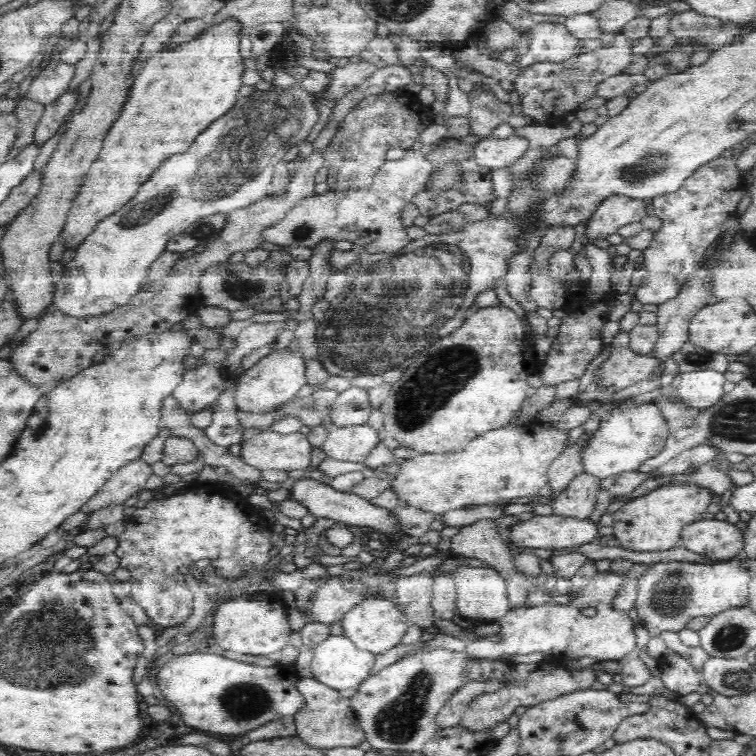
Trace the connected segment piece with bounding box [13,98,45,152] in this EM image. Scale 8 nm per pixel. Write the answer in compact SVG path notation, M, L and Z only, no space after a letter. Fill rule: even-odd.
M22 98L15 108L18 115L17 136L13 148L24 152L28 145L33 144L34 128L43 115L45 105Z

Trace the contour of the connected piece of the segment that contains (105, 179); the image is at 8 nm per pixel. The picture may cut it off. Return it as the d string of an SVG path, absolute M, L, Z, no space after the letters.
M234 20L211 25L198 37L198 40L182 44L176 50L160 52L158 56L152 56L142 66L118 120L114 122L114 126L110 128L104 140L98 160L92 164L90 172L86 174L84 183L79 188L79 193L72 201L64 228L58 236L58 240L66 250L69 248L76 250L98 223L121 210L122 206L126 206L137 195L140 186L152 176L154 170L160 168L160 164L166 158L186 152L192 140L202 132L202 128L206 128L206 124L210 124L210 120L216 120L218 116L226 114L232 108L236 98L239 98L236 94L243 86L241 76L244 72L244 64L239 49L239 35L242 32Z

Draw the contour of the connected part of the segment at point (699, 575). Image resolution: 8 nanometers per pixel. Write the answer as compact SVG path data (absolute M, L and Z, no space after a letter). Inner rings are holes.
M742 552L722 561L658 561L636 578L638 592L633 607L650 639L660 637L666 631L678 633L696 616L711 617L734 607L746 606L753 576L748 556Z

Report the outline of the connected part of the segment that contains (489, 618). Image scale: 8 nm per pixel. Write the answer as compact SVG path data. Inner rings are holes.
M465 566L452 575L457 584L457 612L465 619L478 624L494 622L511 610L508 580L494 568Z

